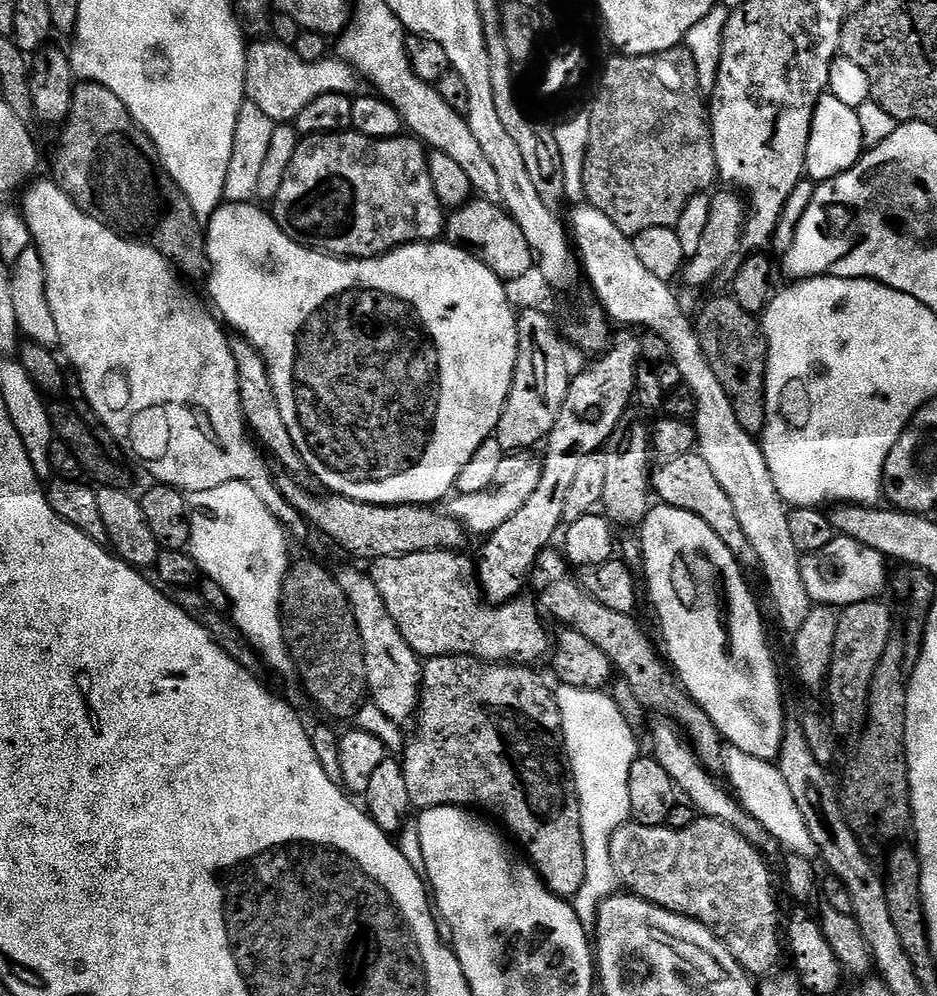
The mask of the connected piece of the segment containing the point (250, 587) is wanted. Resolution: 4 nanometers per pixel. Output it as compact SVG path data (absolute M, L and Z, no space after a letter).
M235 480L213 490L191 492L190 554L199 571L218 582L230 603L230 618L249 644L280 676L295 681L298 673L281 626L281 592L288 560L287 531L262 503L250 486Z

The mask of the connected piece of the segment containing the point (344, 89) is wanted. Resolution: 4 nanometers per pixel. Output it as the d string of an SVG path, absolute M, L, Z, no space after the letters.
M260 38L247 45L248 57L246 58L246 74L244 75L244 90L247 99L258 106L267 118L275 122L292 122L295 121L298 114L302 114L302 110L306 110L306 106L310 106L310 102L314 102L314 98L318 98L322 94L352 96L357 91L355 88L358 73L344 60L325 58L316 64L302 62L302 58L298 58L295 47L288 45L287 48L286 45L279 44L278 41L272 39Z

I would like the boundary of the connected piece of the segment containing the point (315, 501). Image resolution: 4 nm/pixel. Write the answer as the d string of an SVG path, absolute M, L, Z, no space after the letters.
M291 474L276 476L278 490L303 514L313 529L329 536L338 547L360 560L371 562L378 558L390 558L415 552L429 552L437 548L447 552L463 549L466 529L447 511L423 504L367 504L345 496L323 494L319 496L300 485L301 481Z

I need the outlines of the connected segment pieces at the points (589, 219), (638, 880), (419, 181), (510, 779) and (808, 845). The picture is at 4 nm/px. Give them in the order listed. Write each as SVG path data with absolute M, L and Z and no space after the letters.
M576 206L572 209L572 224L570 220L570 240L578 253L578 260L584 263L584 272L588 275L588 280L592 283L592 288L596 291L599 307L609 321L617 320L620 326L636 326L641 324L641 329L655 332L670 346L671 363L676 363L676 372L681 376L683 383L692 391L696 399L696 414L694 423L696 425L696 443L702 458L706 458L706 463L710 466L710 471L716 475L718 482L722 485L722 490L726 490L726 495L730 497L730 502L734 505L734 510L738 513L738 523L742 525L742 534L750 538L750 546L754 546L754 554L758 554L759 571L764 571L764 580L768 583L768 596L772 599L772 608L776 611L776 620L780 623L780 628L787 634L795 634L802 622L806 622L806 614L814 607L810 594L806 594L806 586L802 583L802 570L800 562L802 554L798 546L794 546L794 538L790 534L790 522L788 521L789 509L784 503L784 499L778 494L778 486L774 486L774 478L770 474L770 466L766 466L764 451L760 449L757 437L751 436L738 423L738 418L734 414L734 406L722 390L722 382L718 382L718 374L710 370L710 362L706 362L706 354L700 345L700 339L696 333L693 321L681 316L677 311L676 303L673 303L670 292L671 287L665 281L654 278L646 266L638 259L638 254L634 254L634 246L631 239L602 214L602 210L591 206Z
M709 816L697 818L690 826L686 826L686 830L674 830L667 826L655 828L654 826L642 826L635 822L629 822L617 830L614 838L610 838L610 862L614 862L617 881L623 887L625 884L628 887L625 889L631 895L642 898L659 908L665 908L668 912L677 912L680 916L689 916L691 920L705 924L727 946L730 954L742 965L745 972L753 978L769 977L781 967L779 964L780 948L782 952L782 912L780 916L780 908L776 905L776 892L772 889L772 872L764 860L767 860L765 853L755 848L742 834L738 834L738 830L734 830L734 826L726 826L726 822L718 822Z
M358 131L331 132L325 136L305 136L301 139L298 150L294 150L294 158L290 162L290 170L286 170L286 178L282 181L282 190L278 190L276 199L271 201L270 211L276 220L277 226L292 240L303 244L306 248L315 248L329 256L341 258L359 258L371 260L374 256L383 256L393 248L402 248L405 244L423 244L436 242L446 232L446 209L438 202L438 194L434 192L434 182L430 182L430 166L428 165L428 152L425 145L421 144L411 134L401 134L394 138L375 140L364 136Z
M434 656L423 665L422 687L420 689L420 707L414 720L416 733L411 733L405 743L402 753L402 763L406 776L407 793L410 796L411 807L416 810L450 806L451 808L467 808L479 810L487 814L493 821L499 822L507 831L512 831L511 839L520 840L525 848L526 859L540 875L541 882L555 896L575 898L578 890L582 890L582 882L586 878L586 850L582 846L582 818L580 817L580 795L576 793L576 782L572 778L572 770L564 750L564 731L562 718L558 710L555 691L544 685L537 669L515 662L489 662L477 660L475 656Z
M728 746L724 749L722 772L723 775L728 775L727 787L734 793L741 806L774 837L781 849L785 848L785 853L809 858L816 856L816 847L814 838L810 838L810 829L806 827L802 813L799 812L790 789L786 787L786 781L783 780L779 767L773 761L754 758L746 754L746 750Z

